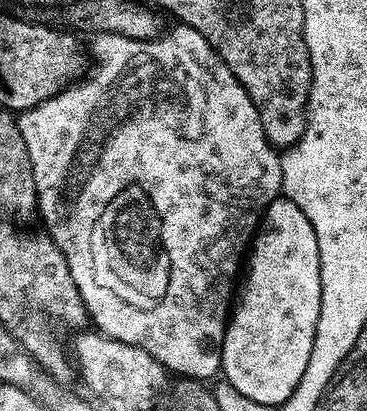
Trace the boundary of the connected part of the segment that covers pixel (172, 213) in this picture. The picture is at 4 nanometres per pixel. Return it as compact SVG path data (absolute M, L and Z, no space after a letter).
M176 24L169 34L164 32L150 39L127 38L107 32L96 32L92 36L92 54L96 57L96 67L87 71L88 78L86 74L73 81L53 98L47 98L28 110L19 111L17 117L18 128L26 140L34 170L36 205L39 217L44 217L43 229L66 256L66 264L70 264L70 276L74 276L74 284L88 310L91 325L96 325L93 327L99 333L148 350L150 356L154 356L154 360L161 362L165 370L173 375L184 374L180 376L188 380L215 379L221 373L222 344L230 317L230 303L234 298L232 281L235 278L237 281L242 259L261 225L265 210L281 193L280 154L269 144L262 128L262 120L234 72L226 68L214 48L210 48L208 41L194 28Z

